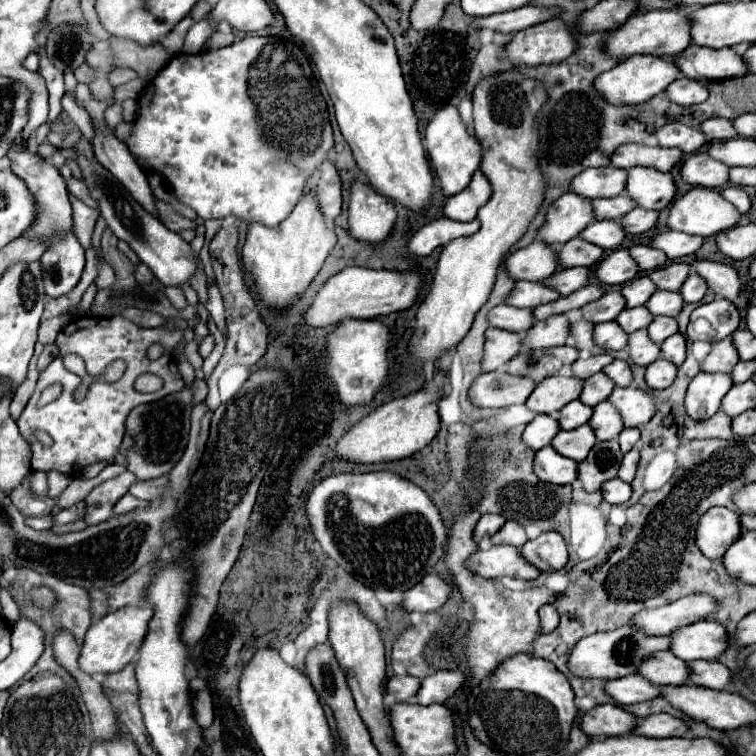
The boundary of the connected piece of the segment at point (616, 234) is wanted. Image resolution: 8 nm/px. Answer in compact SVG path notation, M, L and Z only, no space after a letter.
M596 220L586 230L580 232L580 238L592 242L604 250L616 250L626 236L626 230L620 220Z

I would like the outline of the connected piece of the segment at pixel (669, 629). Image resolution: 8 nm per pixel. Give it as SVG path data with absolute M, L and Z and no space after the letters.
M690 594L658 610L642 610L630 622L640 626L646 634L670 636L674 630L690 626L698 620L706 620L718 610L718 602L708 594Z

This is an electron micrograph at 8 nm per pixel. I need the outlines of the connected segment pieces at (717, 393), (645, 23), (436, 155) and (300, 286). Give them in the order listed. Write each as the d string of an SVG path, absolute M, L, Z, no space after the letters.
M700 372L692 378L686 392L686 412L694 420L708 420L720 410L724 394L732 388L730 374Z
M682 8L668 10L648 10L644 14L632 16L624 26L610 32L608 52L618 60L624 60L632 54L654 54L654 56L674 56L690 46L690 20L688 12Z
M442 106L432 116L432 120L428 122L426 132L424 132L424 142L426 142L428 156L432 160L432 166L434 166L436 174L438 174L440 186L442 186L446 196L454 196L454 194L458 194L460 190L464 190L470 184L470 178L480 168L480 160L482 160L482 156L486 152L484 144L480 144L478 136L468 132L468 128L462 122L456 106Z
M314 180L304 188L304 194L290 216L278 226L270 228L260 222L252 222L242 246L242 262L248 272L254 274L256 286L262 294L262 300L272 308L286 308L292 304L312 282L312 278L322 268L328 252L336 244L336 234L330 222L326 222L320 212Z

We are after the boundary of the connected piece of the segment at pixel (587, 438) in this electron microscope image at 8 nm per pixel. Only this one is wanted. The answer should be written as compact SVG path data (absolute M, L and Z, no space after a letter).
M584 424L584 426L578 426L574 430L562 430L552 440L552 448L566 458L582 462L588 456L594 442L596 442L594 430L590 428L590 424Z

